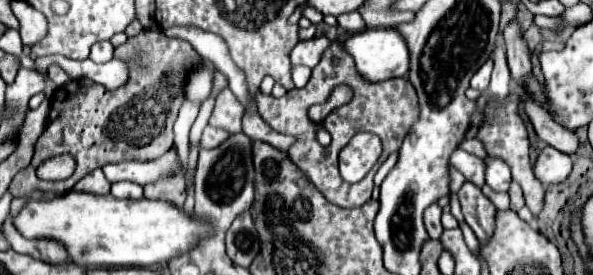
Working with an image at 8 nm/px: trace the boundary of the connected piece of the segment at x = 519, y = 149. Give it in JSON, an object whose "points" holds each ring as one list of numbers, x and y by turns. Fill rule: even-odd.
{"points":[[514,93,510,95,510,99,506,103,506,111,502,111,502,115,498,119,490,119,490,123,486,123,486,127,480,127,478,129,478,139,484,141,488,155,498,155,498,157,506,159,506,163,512,169,512,177,520,183,520,187,524,191,524,199,526,199,528,209,536,217,538,211,542,209,544,193,546,191,544,191,542,183,538,183,538,179,534,177,534,173,530,169,530,159,528,159,528,133,526,133,526,127,524,127,522,119,520,119,520,113,518,113,518,97]]}

